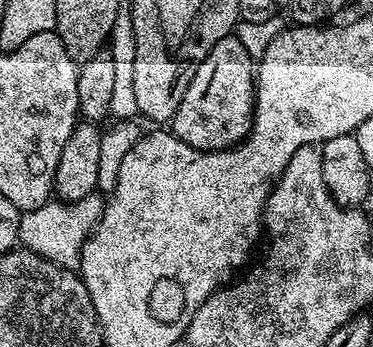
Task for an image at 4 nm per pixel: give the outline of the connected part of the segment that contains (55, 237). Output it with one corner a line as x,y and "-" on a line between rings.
93,192
81,200
63,202
51,199
43,207
24,210
19,219
20,244
40,257
65,269
78,268
81,262
83,243
90,236
104,209
104,196

